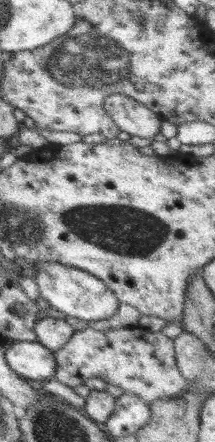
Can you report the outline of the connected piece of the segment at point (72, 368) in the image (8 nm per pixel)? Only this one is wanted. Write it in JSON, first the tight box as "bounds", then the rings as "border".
{"bounds":[53,326,192,405],"border":[[[140,326],[77,330],[64,347],[53,351],[53,356],[56,358],[53,378],[70,388],[84,384],[88,378],[100,378],[126,394],[138,396],[148,405],[155,400],[178,398],[192,388],[192,382],[178,370],[173,339],[161,331],[151,332]]]}

